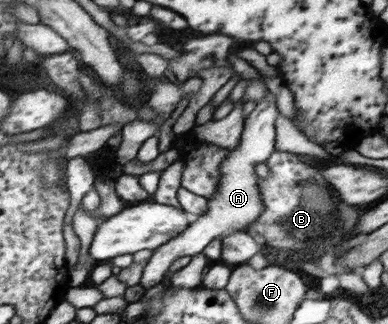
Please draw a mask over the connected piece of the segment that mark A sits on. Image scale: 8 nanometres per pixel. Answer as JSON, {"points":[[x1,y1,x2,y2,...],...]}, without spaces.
{"points":[[270,94,268,98,257,102,256,108,246,117,241,144,230,151,230,155,224,159,221,167,221,180,218,185,218,193,210,199,208,211,191,220,186,231,176,236,176,240,170,240,160,248,160,252,152,254,144,266,139,286,154,286,162,282,163,276,170,270,179,258,186,256,196,256,204,252,204,248,222,238,226,232,240,231,256,222,264,210,264,197,258,185,259,178,256,174,256,166,268,162,268,158,277,150,277,126,276,121,281,119,281,115,276,108,276,96]]}

